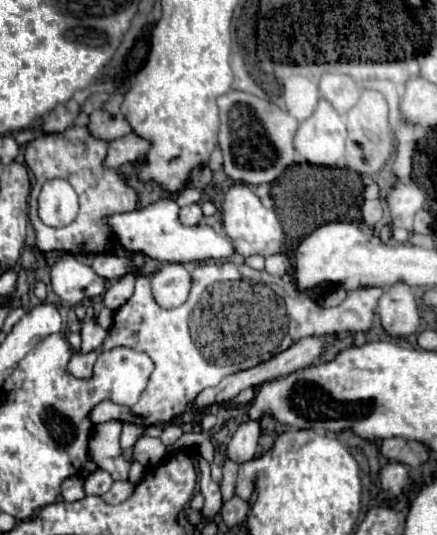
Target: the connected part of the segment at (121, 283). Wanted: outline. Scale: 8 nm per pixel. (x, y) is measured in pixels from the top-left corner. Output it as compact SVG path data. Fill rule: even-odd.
M70 127L68 131L62 133L62 137L56 135L56 133L48 133L44 137L38 137L34 141L30 141L26 145L24 157L26 157L26 165L34 173L34 187L32 187L32 193L30 193L30 215L28 217L30 217L30 223L32 223L34 233L36 233L36 245L42 253L66 251L66 253L100 255L100 253L110 251L118 257L124 257L124 259L132 261L132 269L128 273L124 273L118 281L114 281L112 287L104 293L104 305L108 309L116 311L116 307L124 305L128 301L128 295L132 295L136 275L144 267L146 257L142 253L126 251L116 241L112 229L104 221L106 217L112 217L116 213L128 213L128 211L134 211L138 207L138 193L124 181L124 177L120 175L118 169L108 169L104 165L106 151L108 151L108 141L94 137L88 127ZM56 177L66 179L80 197L78 219L74 223L70 223L68 227L60 227L60 229L44 225L40 221L36 209L34 209L36 207L36 197L38 197L42 185L48 179L56 179Z

